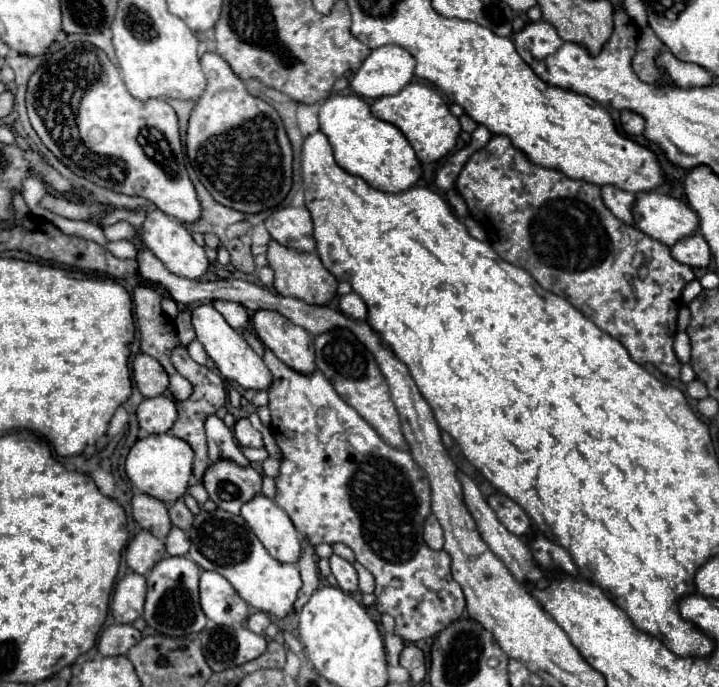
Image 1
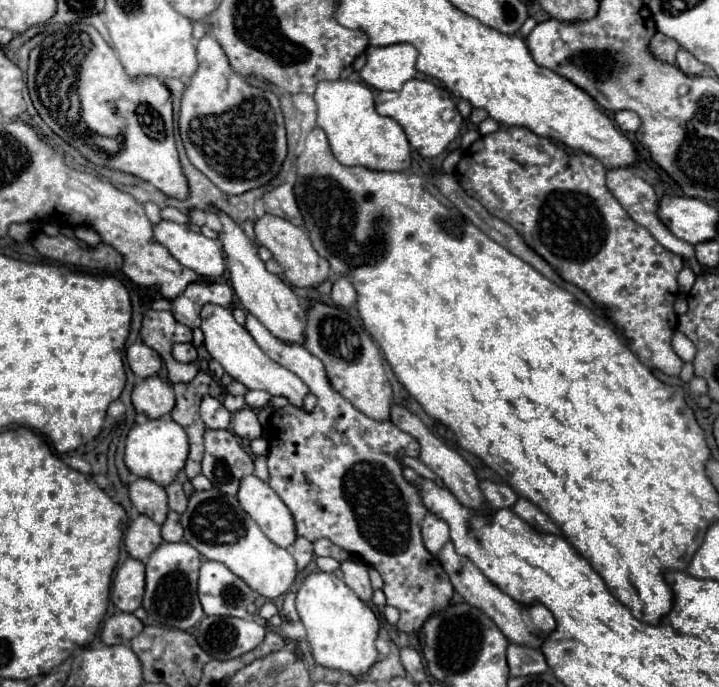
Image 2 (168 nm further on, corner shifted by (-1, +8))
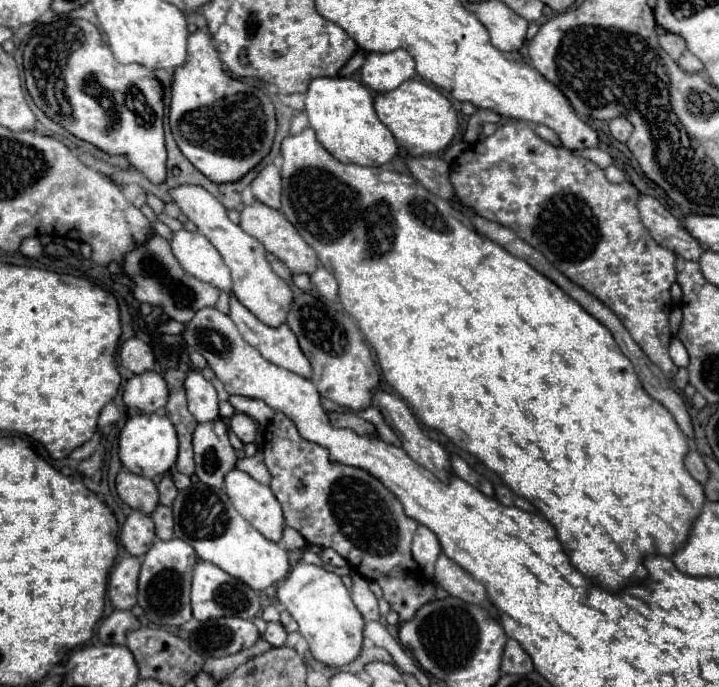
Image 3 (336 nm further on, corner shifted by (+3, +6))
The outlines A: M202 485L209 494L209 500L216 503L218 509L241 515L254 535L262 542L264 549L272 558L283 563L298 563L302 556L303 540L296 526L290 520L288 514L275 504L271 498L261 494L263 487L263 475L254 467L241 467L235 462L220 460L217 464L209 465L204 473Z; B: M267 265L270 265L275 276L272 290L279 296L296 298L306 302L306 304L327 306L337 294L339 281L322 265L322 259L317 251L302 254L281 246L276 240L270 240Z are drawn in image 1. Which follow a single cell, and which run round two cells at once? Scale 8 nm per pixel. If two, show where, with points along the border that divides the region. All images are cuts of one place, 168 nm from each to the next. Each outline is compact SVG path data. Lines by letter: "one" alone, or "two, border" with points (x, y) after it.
A: two, border (261, 494), (250, 499), (240, 509), (241, 514)
B: one

